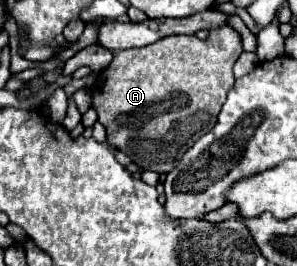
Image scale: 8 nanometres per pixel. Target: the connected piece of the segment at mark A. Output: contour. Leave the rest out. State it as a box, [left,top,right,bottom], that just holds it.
[91,26,241,170]

